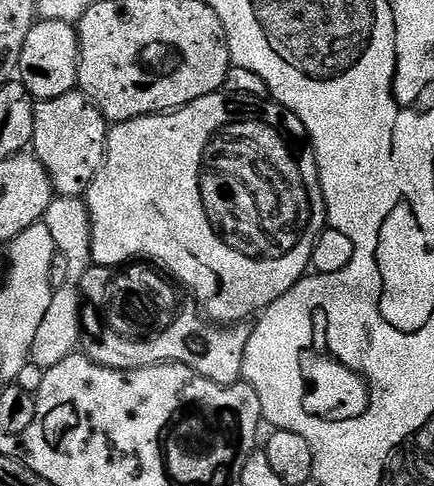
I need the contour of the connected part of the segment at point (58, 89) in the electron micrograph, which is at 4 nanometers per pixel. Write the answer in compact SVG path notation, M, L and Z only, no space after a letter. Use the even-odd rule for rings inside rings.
M37 21L22 44L22 56L18 81L36 102L54 100L66 96L78 86L78 68L80 67L80 35L71 22Z

